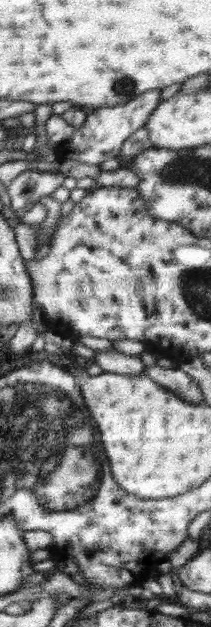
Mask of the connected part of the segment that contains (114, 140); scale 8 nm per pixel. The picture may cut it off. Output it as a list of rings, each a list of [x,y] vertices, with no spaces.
[[[151,89],[133,97],[124,105],[113,105],[113,107],[97,107],[87,110],[85,123],[81,127],[75,128],[75,133],[69,139],[71,161],[79,163],[88,163],[100,166],[104,161],[111,161],[117,155],[121,154],[121,145],[125,139],[133,135],[134,131],[141,129],[153,113],[155,107],[161,99],[161,89]]]

